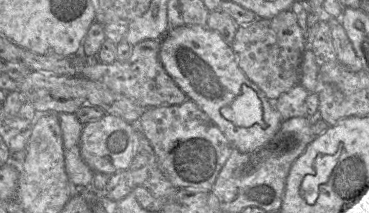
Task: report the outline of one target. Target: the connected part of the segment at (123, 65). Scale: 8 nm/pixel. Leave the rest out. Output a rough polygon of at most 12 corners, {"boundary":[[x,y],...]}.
{"boundary":[[161,40],[132,46],[127,61],[90,59],[79,76],[145,108],[188,97],[159,59]]}

